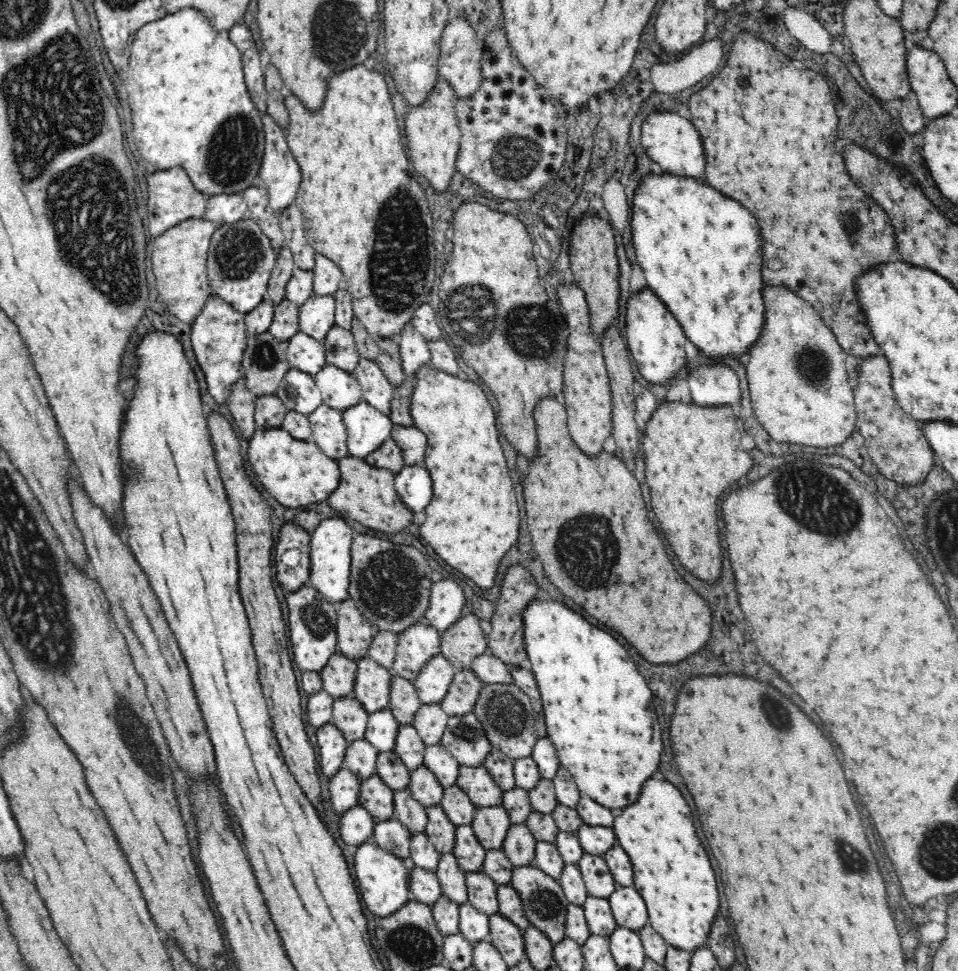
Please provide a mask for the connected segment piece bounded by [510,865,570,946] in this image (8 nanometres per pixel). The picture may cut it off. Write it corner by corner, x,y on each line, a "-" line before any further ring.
536,866
515,867
512,872
512,882
510,884
518,892
524,915
528,917
531,925
539,928
556,946
565,937
565,922
568,899
565,898
564,891
557,879
548,876

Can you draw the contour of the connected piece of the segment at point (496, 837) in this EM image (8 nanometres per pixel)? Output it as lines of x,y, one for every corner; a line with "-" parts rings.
503,805
477,807
471,825
473,832
486,850
502,849
511,828
508,811

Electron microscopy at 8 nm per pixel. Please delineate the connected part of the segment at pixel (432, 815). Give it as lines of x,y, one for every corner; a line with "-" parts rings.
438,806
426,807
428,824
425,834
436,850
444,854
453,854
456,841
456,825
450,821
444,809

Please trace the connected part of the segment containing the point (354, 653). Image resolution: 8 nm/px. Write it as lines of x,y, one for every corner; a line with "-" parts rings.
349,598
337,604
337,648
338,652
356,661
367,656
374,638
372,624
368,622

